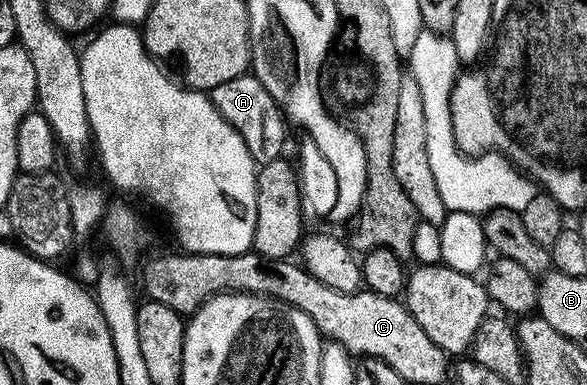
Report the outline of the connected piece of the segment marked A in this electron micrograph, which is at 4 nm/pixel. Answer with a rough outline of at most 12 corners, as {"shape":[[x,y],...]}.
{"shape":[[255,75],[209,95],[256,165],[284,155],[283,109]]}

